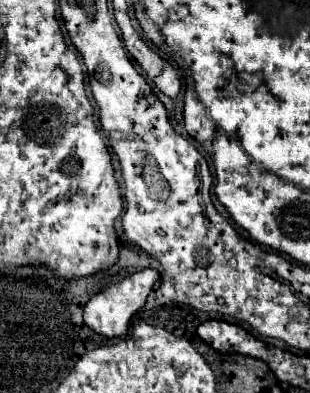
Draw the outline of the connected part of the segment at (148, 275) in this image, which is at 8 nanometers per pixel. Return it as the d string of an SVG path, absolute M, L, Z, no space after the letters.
M152 268L146 270L138 270L126 278L122 278L116 284L110 284L108 288L100 290L98 294L94 294L88 304L84 306L84 322L96 332L102 334L106 338L114 338L120 336L124 338L128 334L128 326L130 326L130 318L146 304L146 298L152 290L152 284L158 280L158 272Z

